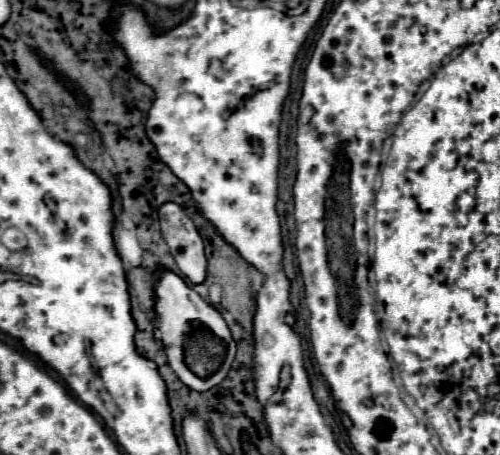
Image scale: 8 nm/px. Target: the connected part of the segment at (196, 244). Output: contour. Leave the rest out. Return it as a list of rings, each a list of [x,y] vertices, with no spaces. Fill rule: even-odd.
[[[164,203],[158,209],[158,217],[162,235],[182,275],[186,275],[192,285],[204,283],[208,275],[208,263],[204,255],[202,237],[194,227],[192,219],[176,203]]]

